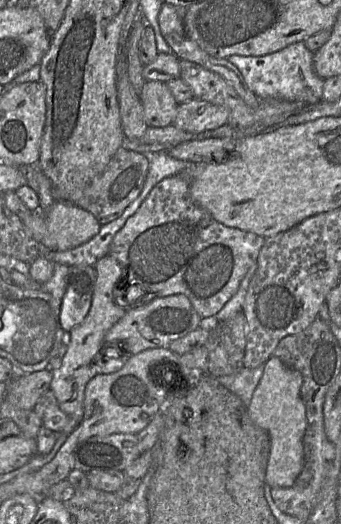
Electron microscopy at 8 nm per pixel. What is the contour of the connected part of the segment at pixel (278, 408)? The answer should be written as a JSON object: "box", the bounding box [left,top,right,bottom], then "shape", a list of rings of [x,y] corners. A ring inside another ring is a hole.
{"box":[247,356,307,487],"shape":[[[271,356],[264,365],[263,374],[247,406],[249,418],[270,437],[270,453],[265,481],[270,487],[290,487],[304,466],[303,437],[307,421],[300,396],[301,374]]]}

